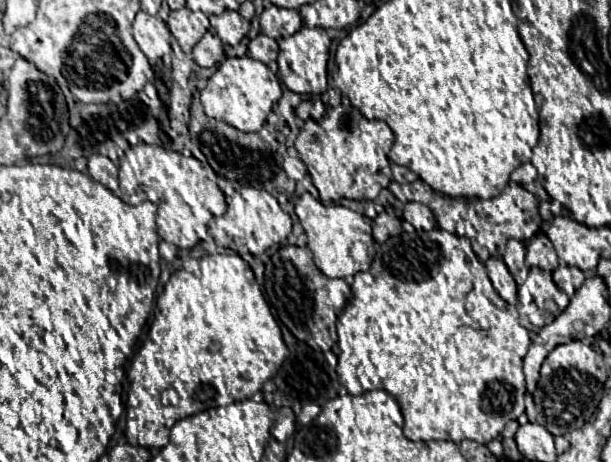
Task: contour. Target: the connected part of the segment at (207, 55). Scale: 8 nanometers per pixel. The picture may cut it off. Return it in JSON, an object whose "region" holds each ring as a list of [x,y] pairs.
{"region":[[[208,30],[204,38],[194,46],[192,56],[194,56],[194,62],[202,68],[218,66],[224,60],[224,48],[218,34],[214,34],[214,30]]]}

